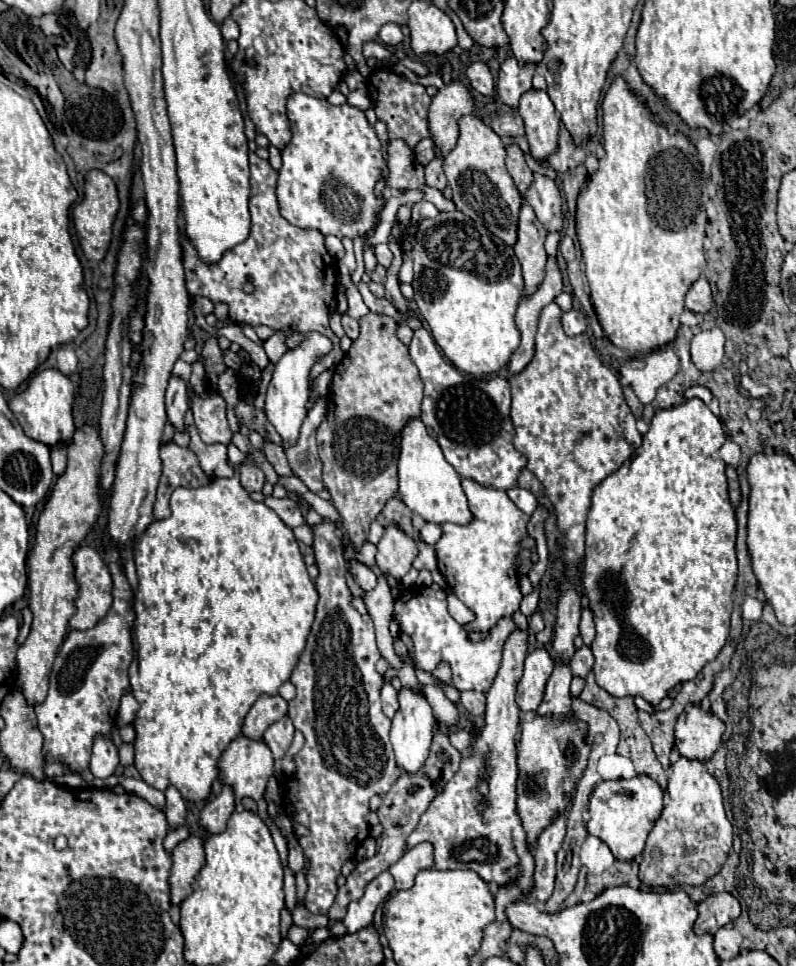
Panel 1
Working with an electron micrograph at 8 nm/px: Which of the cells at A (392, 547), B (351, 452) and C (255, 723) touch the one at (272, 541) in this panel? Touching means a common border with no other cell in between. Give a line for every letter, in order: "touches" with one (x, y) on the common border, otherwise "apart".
A: apart
B: apart
C: touches (252, 705)

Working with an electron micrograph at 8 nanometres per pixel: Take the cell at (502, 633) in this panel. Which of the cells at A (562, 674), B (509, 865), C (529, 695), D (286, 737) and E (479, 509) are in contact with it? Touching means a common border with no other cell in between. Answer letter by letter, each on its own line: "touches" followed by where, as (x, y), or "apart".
A: apart
B: touches (500, 660)
C: apart
D: apart
E: touches (486, 633)

